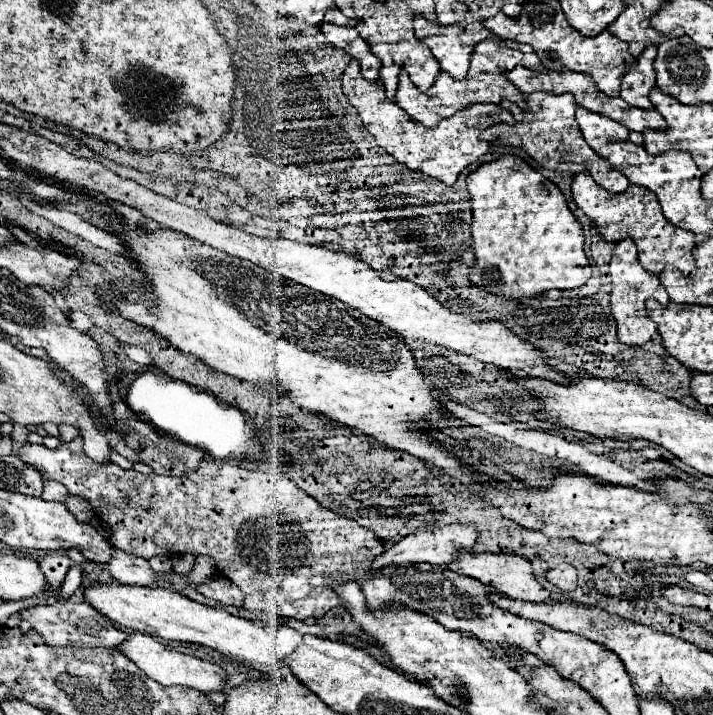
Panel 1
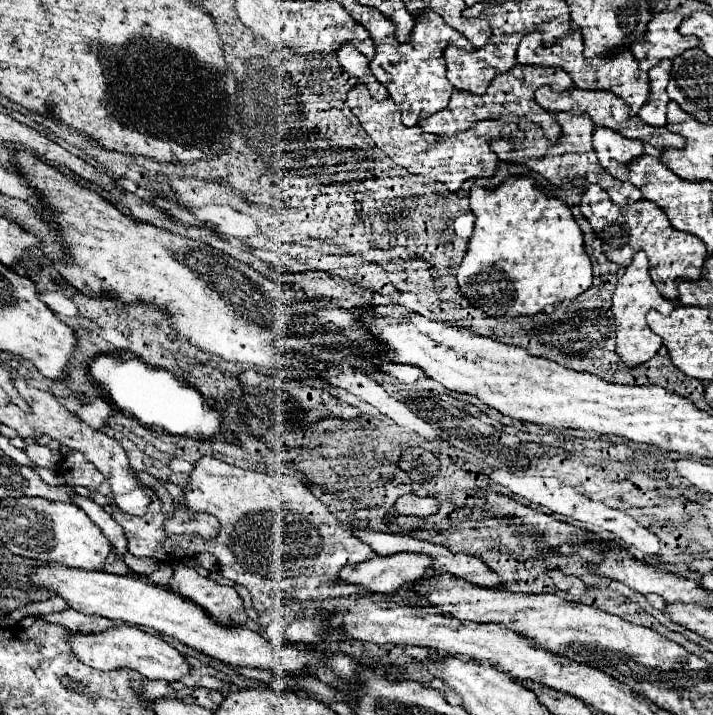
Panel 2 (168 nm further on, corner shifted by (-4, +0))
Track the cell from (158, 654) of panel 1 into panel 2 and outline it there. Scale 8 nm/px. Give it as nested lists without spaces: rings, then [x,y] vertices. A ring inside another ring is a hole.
[[[127,624],[99,632],[99,634],[89,634],[89,636],[73,634],[71,646],[83,664],[97,668],[97,670],[129,668],[129,670],[141,672],[145,678],[167,680],[167,682],[177,682],[177,680],[185,678],[187,674],[191,674],[191,666],[179,650],[175,650],[171,644],[167,644],[159,636],[147,634],[147,632],[143,632],[135,626],[127,626]]]

